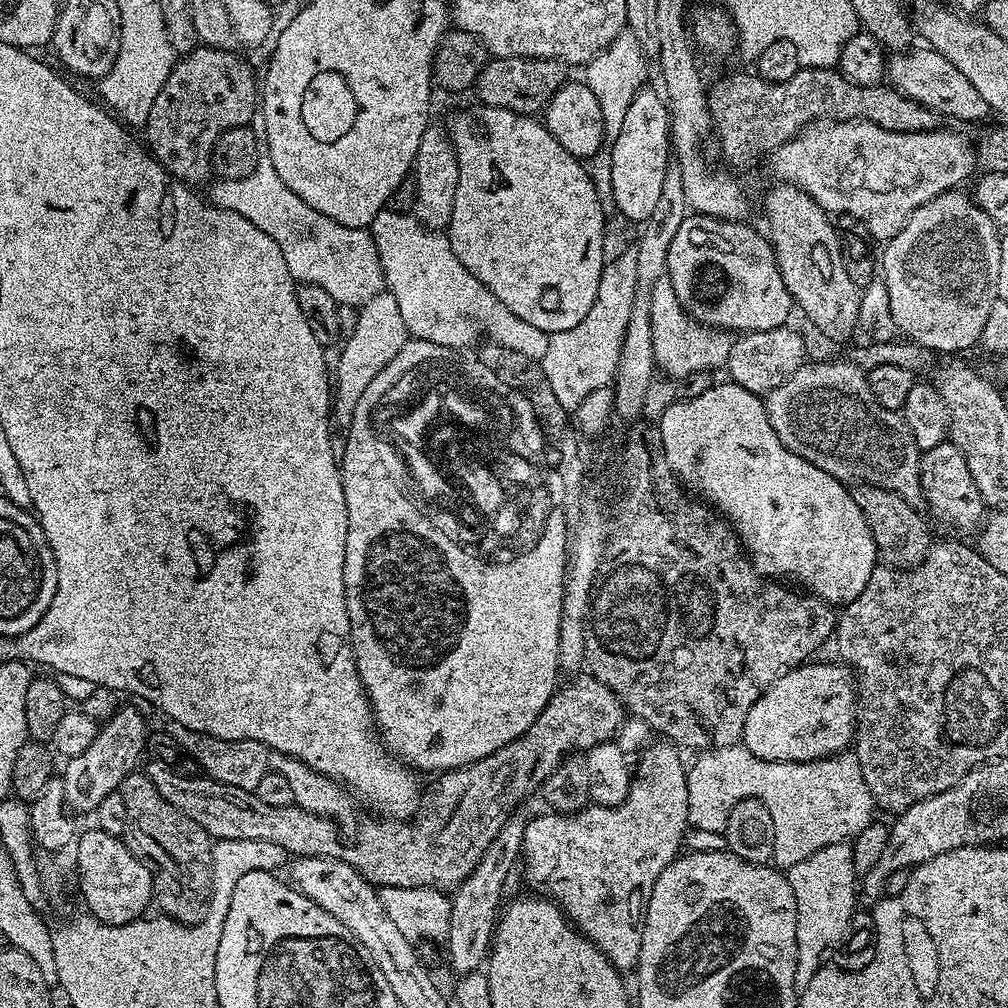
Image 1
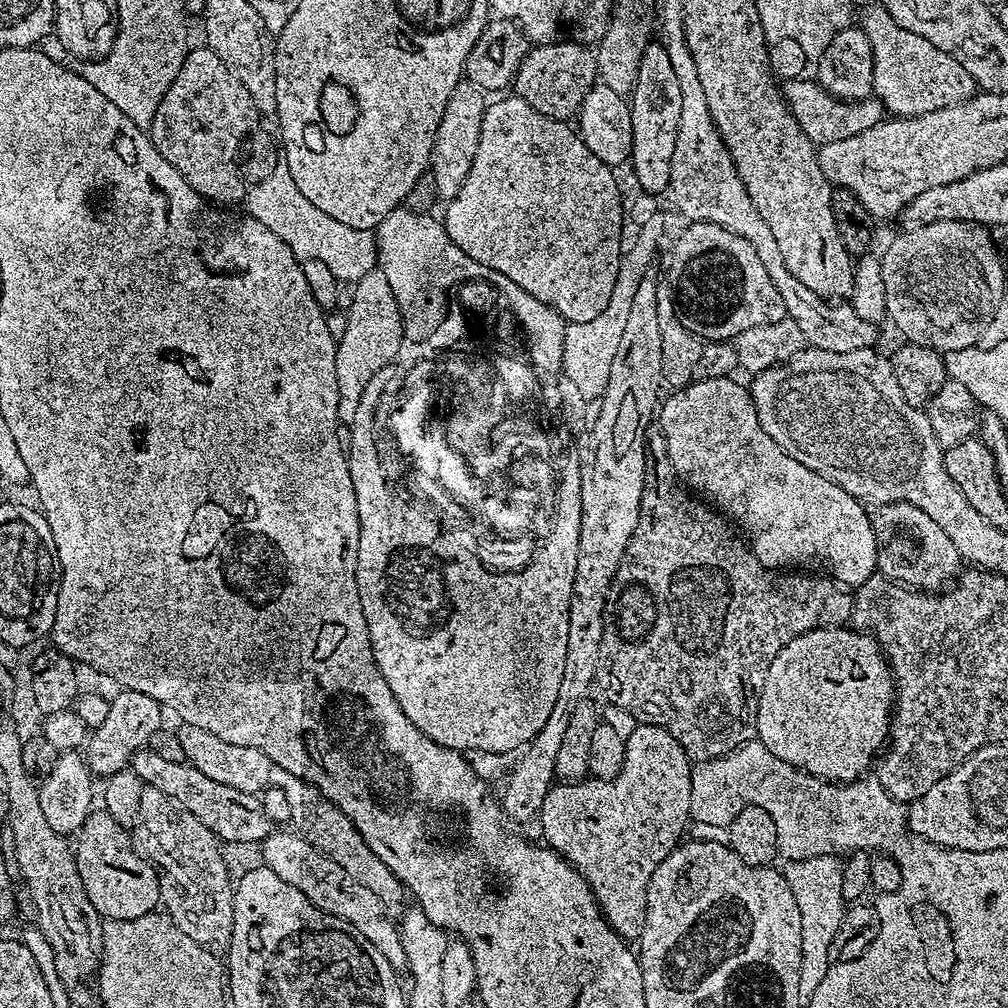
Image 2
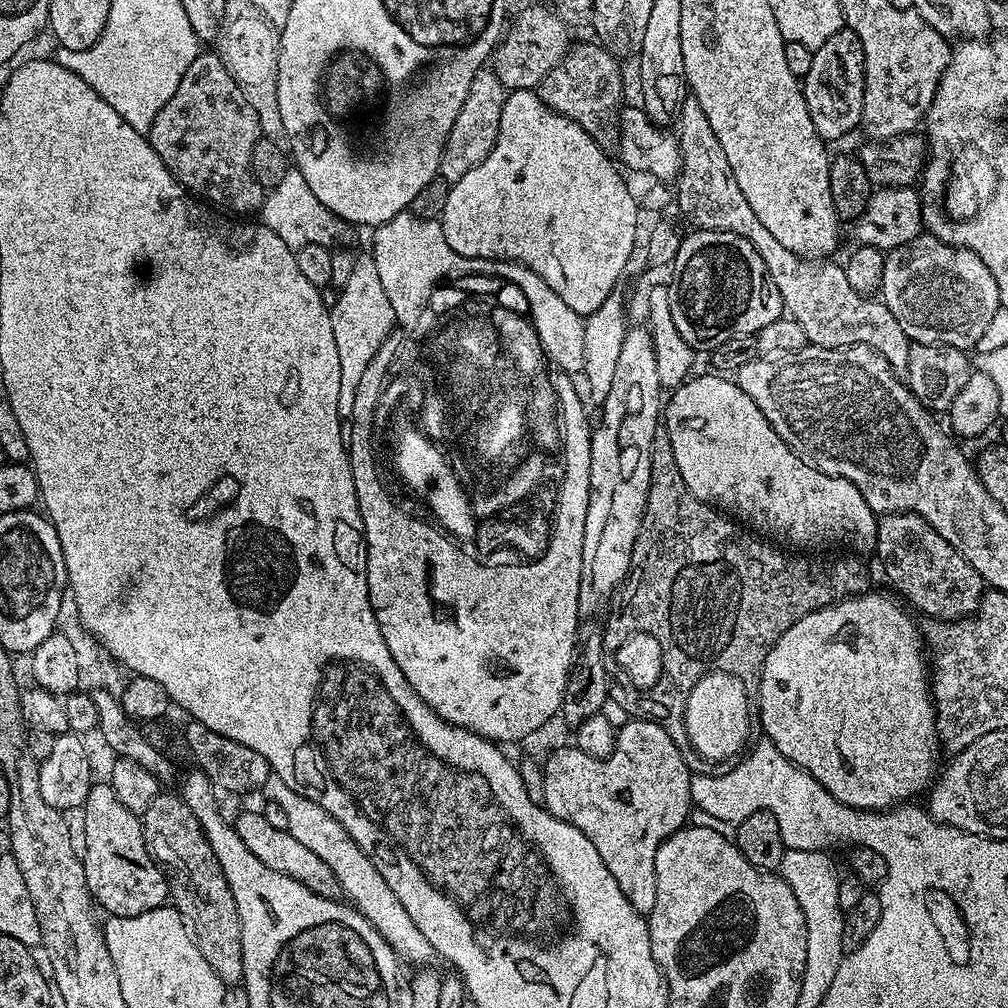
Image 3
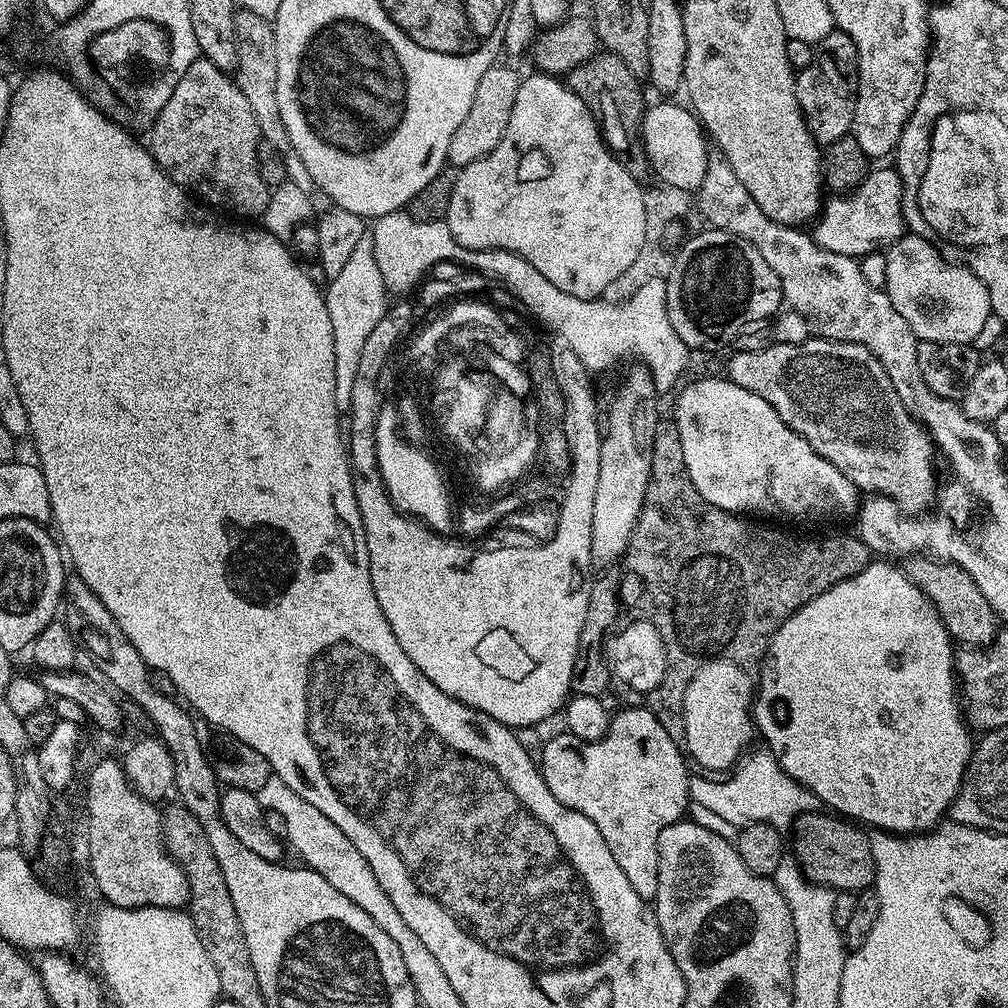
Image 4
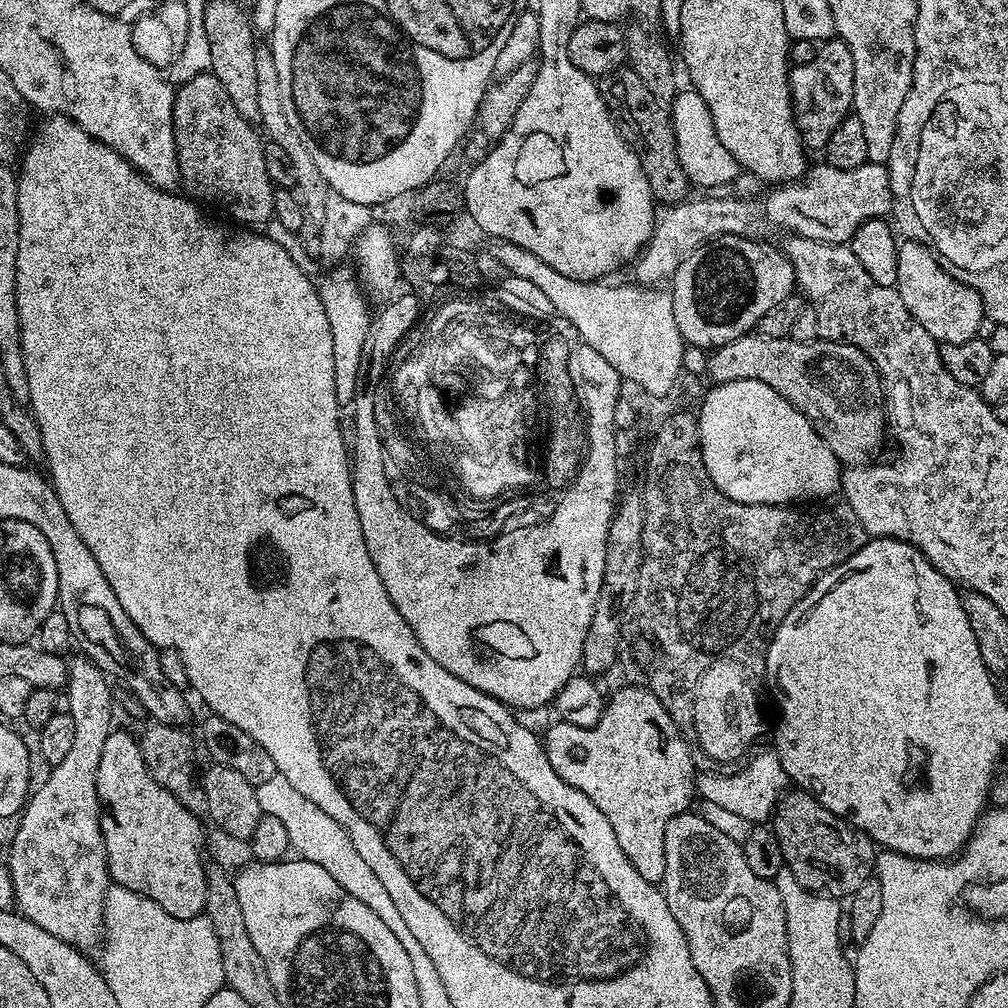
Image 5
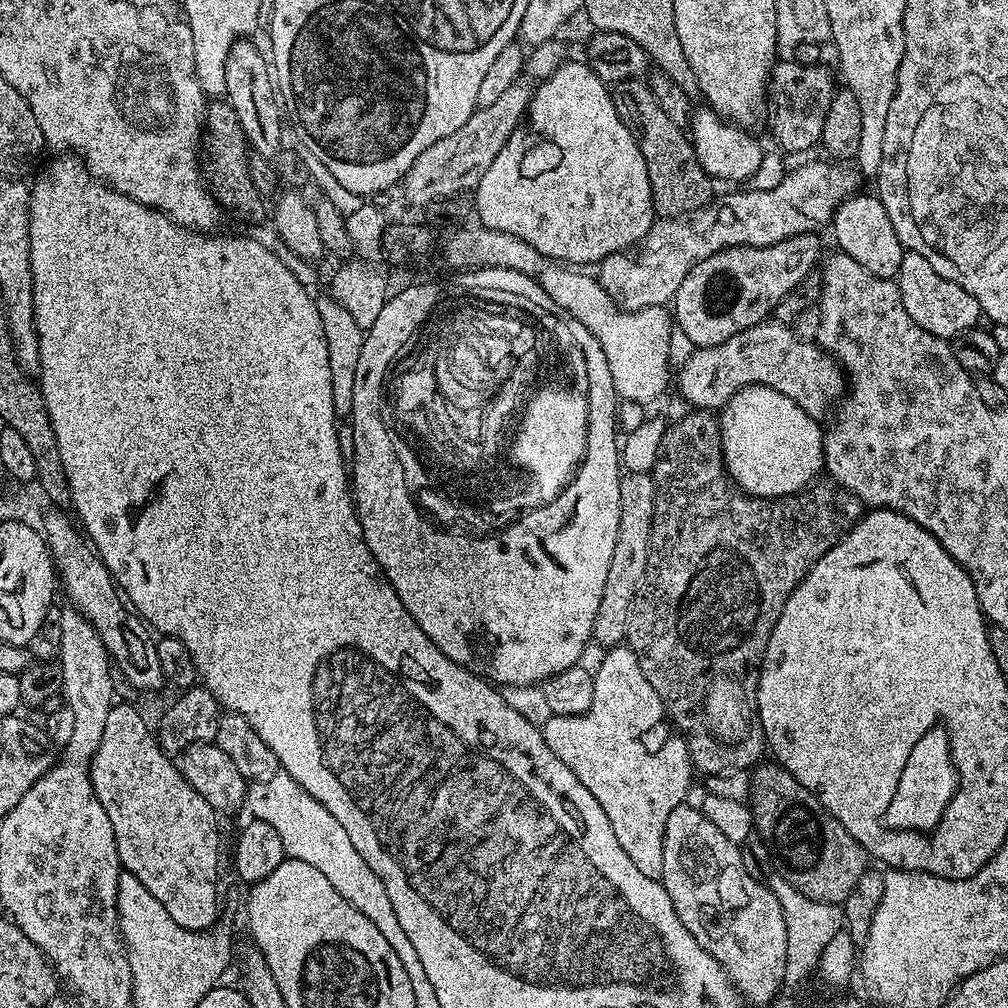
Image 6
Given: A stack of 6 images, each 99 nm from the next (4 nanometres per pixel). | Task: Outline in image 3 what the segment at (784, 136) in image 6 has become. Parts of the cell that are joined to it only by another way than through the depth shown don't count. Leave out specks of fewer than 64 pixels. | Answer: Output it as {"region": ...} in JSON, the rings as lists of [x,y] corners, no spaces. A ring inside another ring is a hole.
{"region":[[[839,28],[814,49],[810,74],[803,76],[802,87],[810,118],[814,118],[814,126],[825,142],[840,140],[855,128],[857,131],[864,101],[864,55],[862,42],[858,42],[858,34],[852,28]]]}

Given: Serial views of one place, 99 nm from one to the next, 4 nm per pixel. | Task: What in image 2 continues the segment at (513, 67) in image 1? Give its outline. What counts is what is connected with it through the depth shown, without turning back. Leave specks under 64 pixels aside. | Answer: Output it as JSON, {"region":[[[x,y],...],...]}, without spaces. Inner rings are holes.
{"region":[[[553,42],[529,47],[528,55],[522,58],[510,88],[515,96],[538,114],[551,120],[568,122],[579,113],[581,102],[597,80],[596,58],[591,47],[579,42]]]}

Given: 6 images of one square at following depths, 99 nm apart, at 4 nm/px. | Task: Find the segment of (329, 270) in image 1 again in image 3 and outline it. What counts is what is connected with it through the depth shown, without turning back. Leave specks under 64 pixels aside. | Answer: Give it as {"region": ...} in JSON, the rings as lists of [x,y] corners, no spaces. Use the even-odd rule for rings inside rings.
{"region":[[[295,166],[289,167],[288,173],[267,189],[264,206],[258,216],[267,228],[274,230],[274,234],[282,238],[282,242],[286,242],[286,246],[294,250],[306,244],[335,245],[335,240],[346,231],[344,221],[330,210],[326,210],[326,206],[322,206],[318,198],[314,198],[314,190],[306,186],[306,178],[302,178]]]}

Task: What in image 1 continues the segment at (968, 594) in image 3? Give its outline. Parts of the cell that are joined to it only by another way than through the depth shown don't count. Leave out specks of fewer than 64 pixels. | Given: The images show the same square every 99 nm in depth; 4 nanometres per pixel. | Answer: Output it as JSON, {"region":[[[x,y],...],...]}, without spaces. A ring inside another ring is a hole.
{"region":[[[853,484],[850,491],[858,510],[866,518],[876,543],[879,559],[890,568],[916,568],[932,549],[934,537],[928,533],[923,518],[912,509],[913,505],[897,492],[882,490],[869,484]]]}

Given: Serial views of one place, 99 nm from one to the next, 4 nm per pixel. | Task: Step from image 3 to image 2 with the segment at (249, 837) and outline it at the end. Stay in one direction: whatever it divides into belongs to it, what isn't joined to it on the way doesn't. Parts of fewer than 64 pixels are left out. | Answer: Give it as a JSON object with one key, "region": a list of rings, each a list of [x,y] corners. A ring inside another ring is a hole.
{"region":[[[274,830],[265,840],[260,841],[258,851],[264,859],[261,860],[263,867],[274,870],[282,882],[306,894],[306,898],[310,898],[318,910],[350,922],[350,926],[354,926],[354,930],[358,930],[358,934],[362,934],[366,942],[370,942],[370,946],[374,946],[382,958],[390,962],[392,968],[407,969],[406,950],[402,950],[400,930],[388,905],[378,898],[378,894],[366,890],[362,882],[354,882],[354,878],[350,878],[350,874],[346,874],[346,870],[342,870],[334,858],[310,846],[310,842],[306,842],[306,838],[302,838],[295,830]]]}

